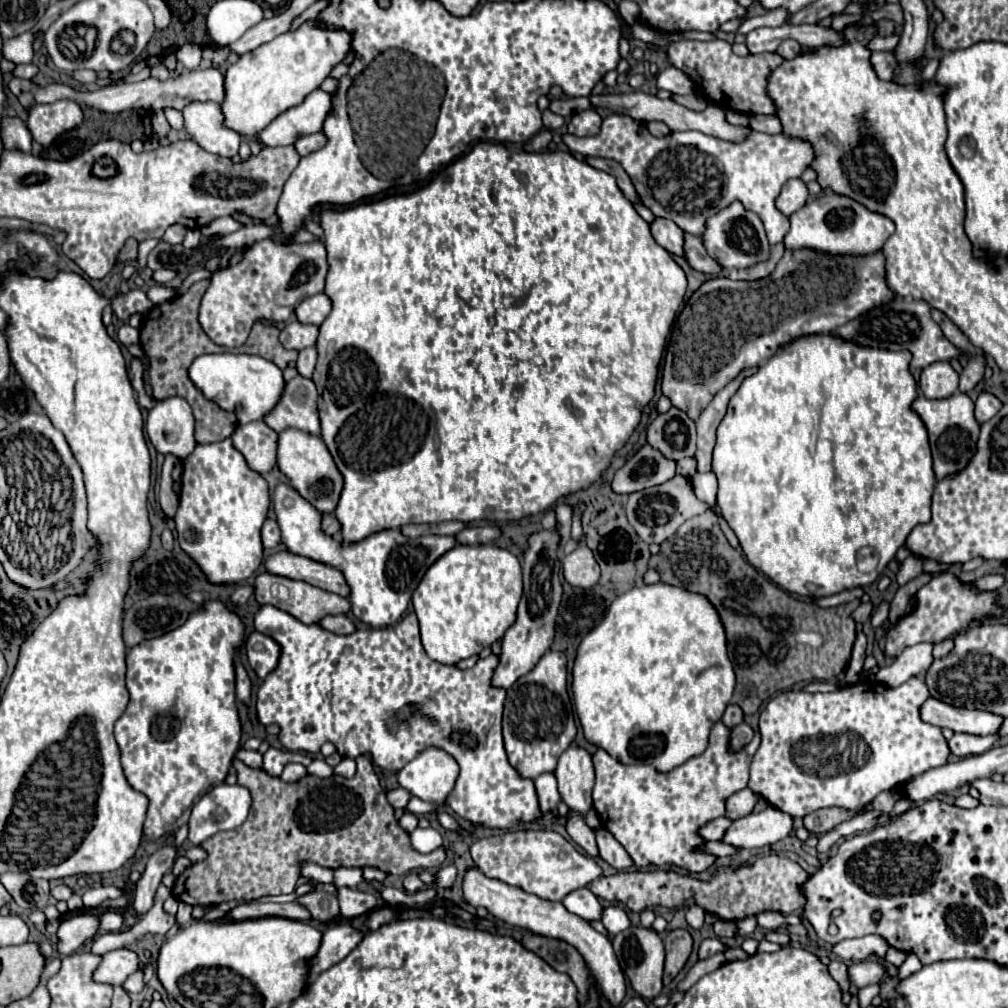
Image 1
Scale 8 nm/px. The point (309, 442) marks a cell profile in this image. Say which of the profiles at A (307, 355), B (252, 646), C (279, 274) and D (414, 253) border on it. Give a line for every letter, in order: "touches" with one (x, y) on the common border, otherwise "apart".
A: apart
B: apart
C: apart
D: touches (336, 467)

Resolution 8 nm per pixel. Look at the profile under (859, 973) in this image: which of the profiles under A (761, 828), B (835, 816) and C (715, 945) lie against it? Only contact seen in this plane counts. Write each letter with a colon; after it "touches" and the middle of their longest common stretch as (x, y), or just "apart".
A: apart
B: apart
C: apart

